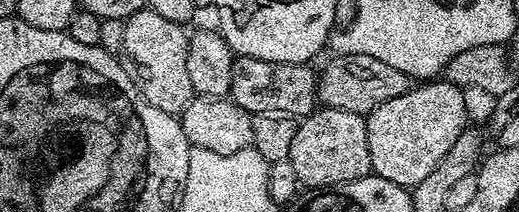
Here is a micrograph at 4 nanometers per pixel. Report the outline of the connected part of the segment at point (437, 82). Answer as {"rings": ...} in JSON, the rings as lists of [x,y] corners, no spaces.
{"rings":[[[434,78],[428,82],[418,83],[410,87],[407,94],[399,94],[399,98],[391,98],[391,102],[383,102],[375,111],[369,113],[367,126],[367,146],[371,150],[372,175],[387,178],[387,182],[395,182],[401,188],[412,189],[414,184],[423,182],[431,170],[439,166],[443,154],[455,146],[459,134],[466,128],[465,120],[466,93],[455,84],[444,78]]]}

